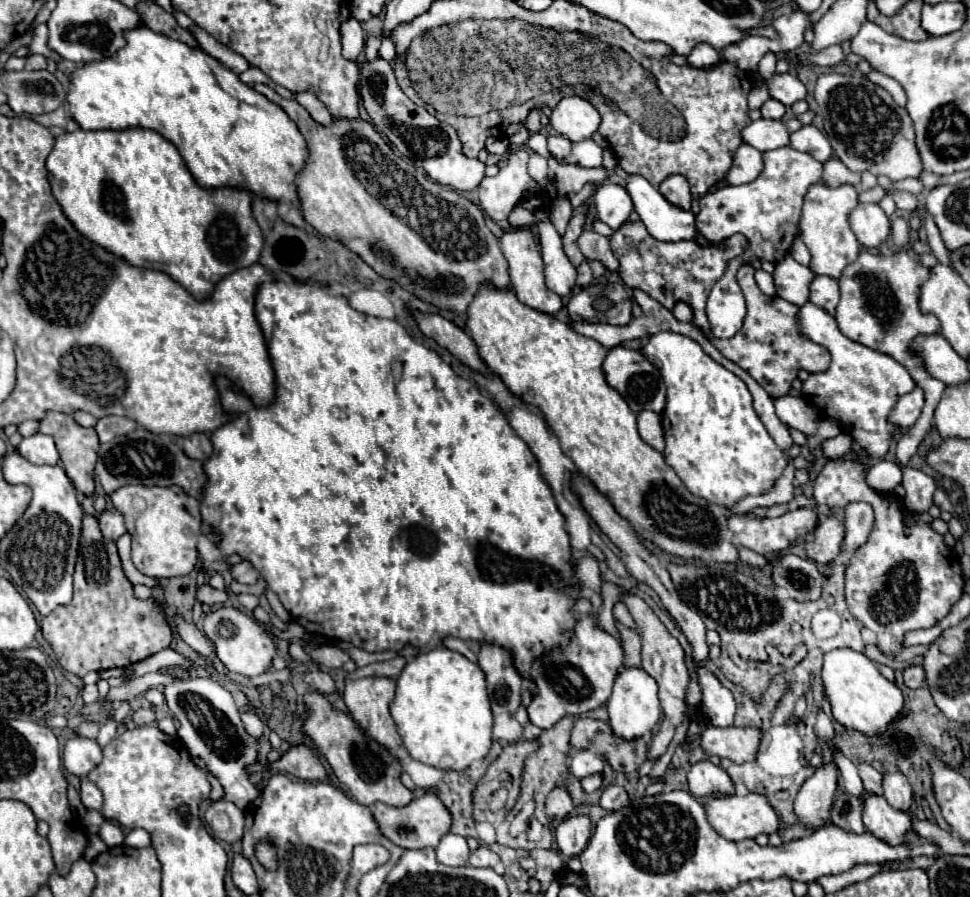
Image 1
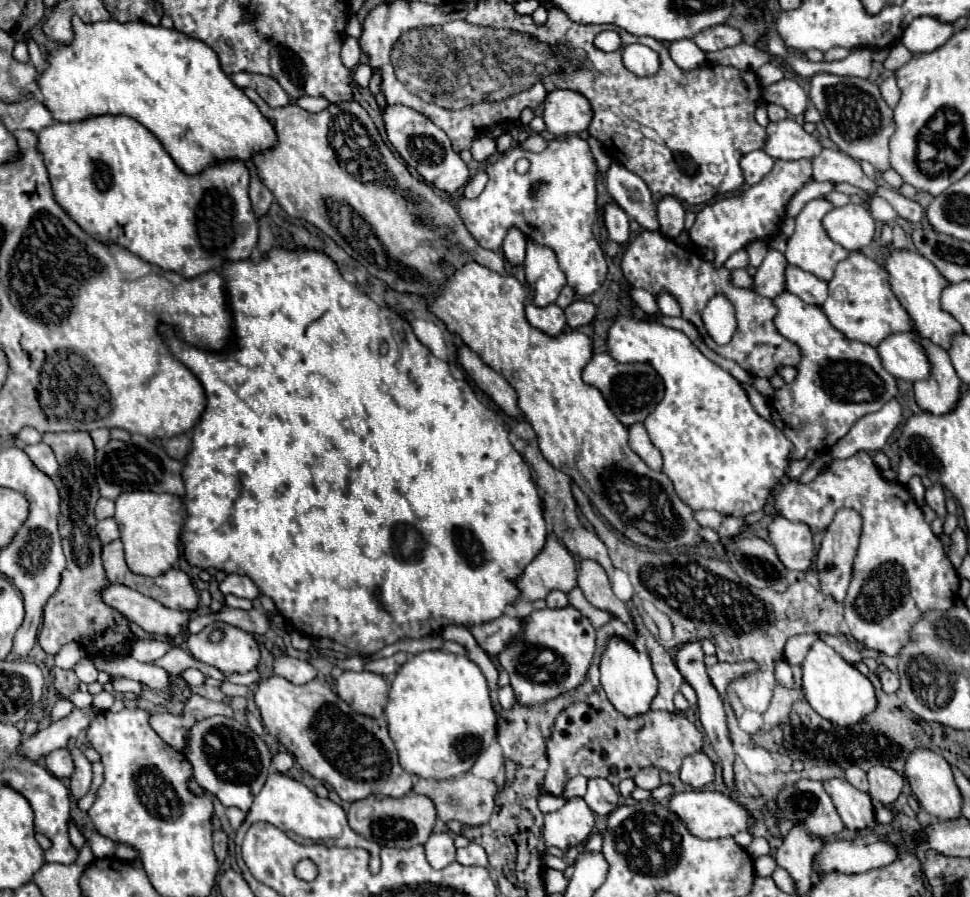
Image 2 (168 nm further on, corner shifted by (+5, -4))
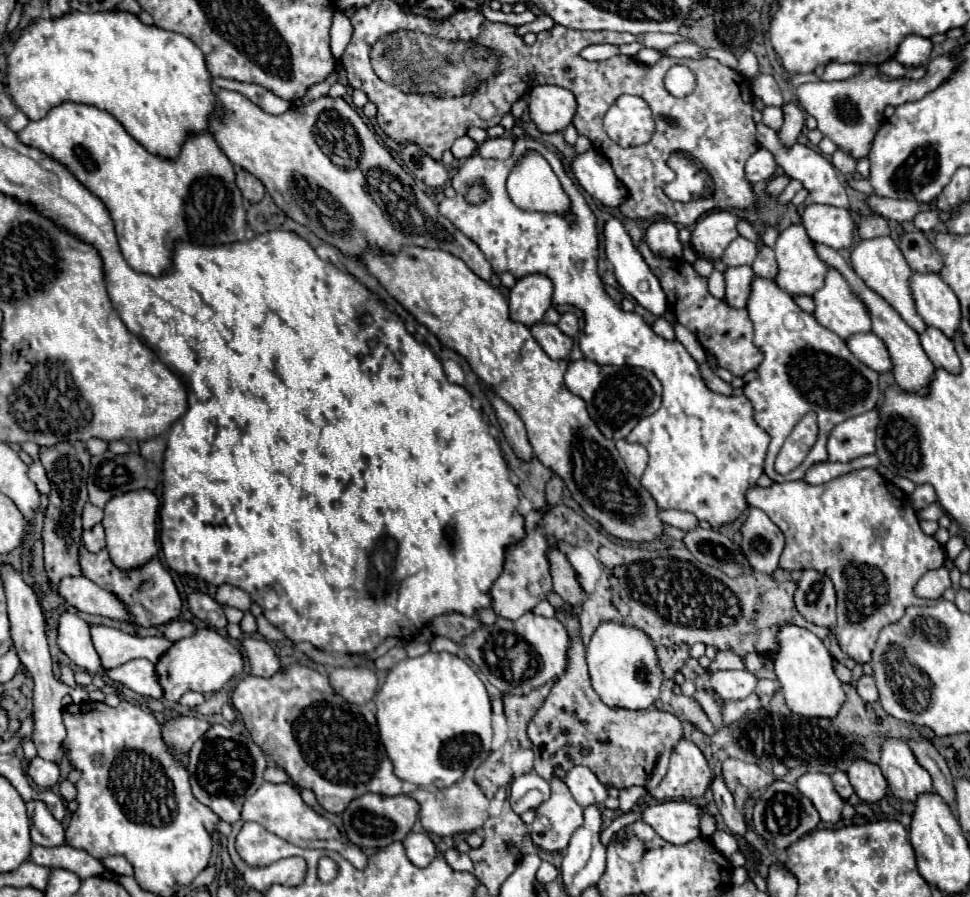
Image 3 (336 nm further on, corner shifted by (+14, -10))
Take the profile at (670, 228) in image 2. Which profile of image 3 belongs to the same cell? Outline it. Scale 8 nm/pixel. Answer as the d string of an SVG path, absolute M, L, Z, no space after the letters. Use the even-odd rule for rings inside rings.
M656 220L646 230L646 242L656 256L664 258L682 258L682 244L678 240L678 228L674 222Z

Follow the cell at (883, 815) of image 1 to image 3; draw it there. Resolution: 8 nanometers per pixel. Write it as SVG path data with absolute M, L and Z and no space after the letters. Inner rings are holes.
M804 774L798 778L796 788L812 800L814 808L820 812L822 822L836 824L838 820L842 820L844 800L840 798L840 794L836 794L836 788L832 786L828 774Z

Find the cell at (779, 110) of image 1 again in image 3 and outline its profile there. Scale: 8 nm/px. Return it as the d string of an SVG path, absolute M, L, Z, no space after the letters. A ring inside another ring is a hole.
M768 106L768 108L764 108L762 114L764 114L762 122L764 122L766 126L770 126L772 130L780 130L780 126L782 126L782 110L780 110L780 108Z

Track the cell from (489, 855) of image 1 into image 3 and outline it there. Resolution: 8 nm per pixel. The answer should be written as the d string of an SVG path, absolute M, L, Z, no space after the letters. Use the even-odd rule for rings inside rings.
M448 850L446 854L444 854L444 858L446 858L446 862L454 868L454 870L464 870L464 872L472 872L474 870L474 864L472 864L472 860L470 860L470 856L468 854L462 854L462 852L458 852L458 850Z

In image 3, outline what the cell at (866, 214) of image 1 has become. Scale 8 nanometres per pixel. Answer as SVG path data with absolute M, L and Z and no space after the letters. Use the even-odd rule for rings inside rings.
M810 204L804 210L802 224L808 236L834 250L844 250L854 244L856 224L848 208L836 208L826 204Z

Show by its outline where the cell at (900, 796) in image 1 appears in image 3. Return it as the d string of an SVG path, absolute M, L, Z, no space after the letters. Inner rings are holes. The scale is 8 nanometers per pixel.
M856 760L848 768L848 778L862 802L880 802L886 796L888 782L880 772L880 766L866 760Z

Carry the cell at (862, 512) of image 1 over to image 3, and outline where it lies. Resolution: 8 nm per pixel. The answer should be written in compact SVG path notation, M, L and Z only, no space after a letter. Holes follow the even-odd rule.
M804 570L794 594L798 612L818 626L836 622L836 590L832 580L818 570Z

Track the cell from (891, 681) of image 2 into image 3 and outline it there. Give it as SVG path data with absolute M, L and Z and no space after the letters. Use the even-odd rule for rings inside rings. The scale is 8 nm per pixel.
M862 676L858 686L856 686L858 694L866 700L866 702L876 702L878 700L878 690L876 690L876 682L872 676Z

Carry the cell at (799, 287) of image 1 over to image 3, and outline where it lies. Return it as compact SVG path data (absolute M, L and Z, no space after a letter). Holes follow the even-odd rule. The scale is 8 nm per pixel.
M738 266L738 268L728 268L724 272L726 278L726 302L734 308L744 308L750 298L750 286L752 278L756 278L754 270L750 266Z

